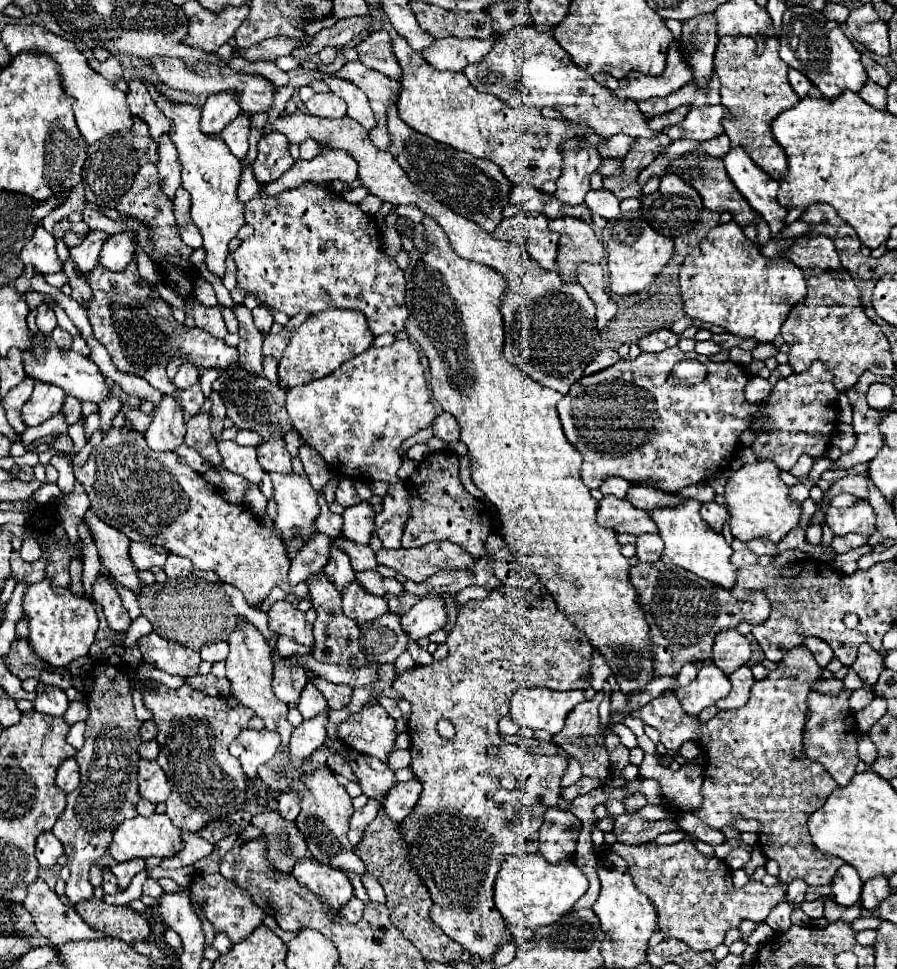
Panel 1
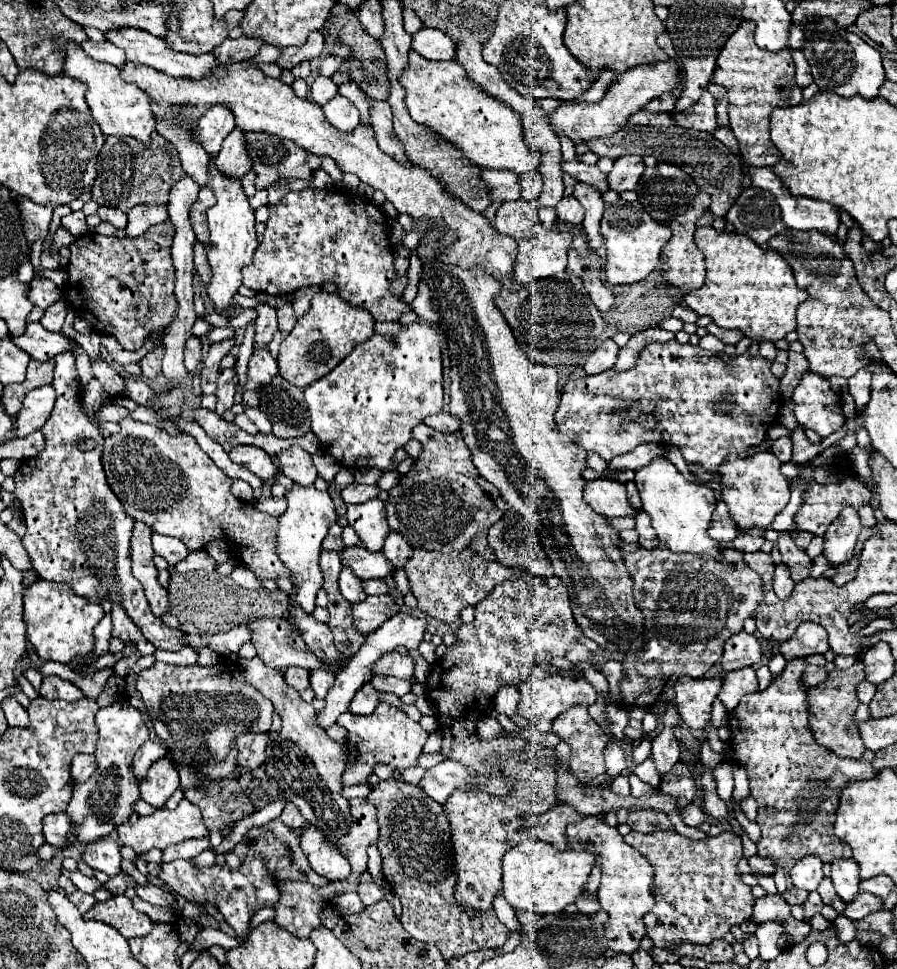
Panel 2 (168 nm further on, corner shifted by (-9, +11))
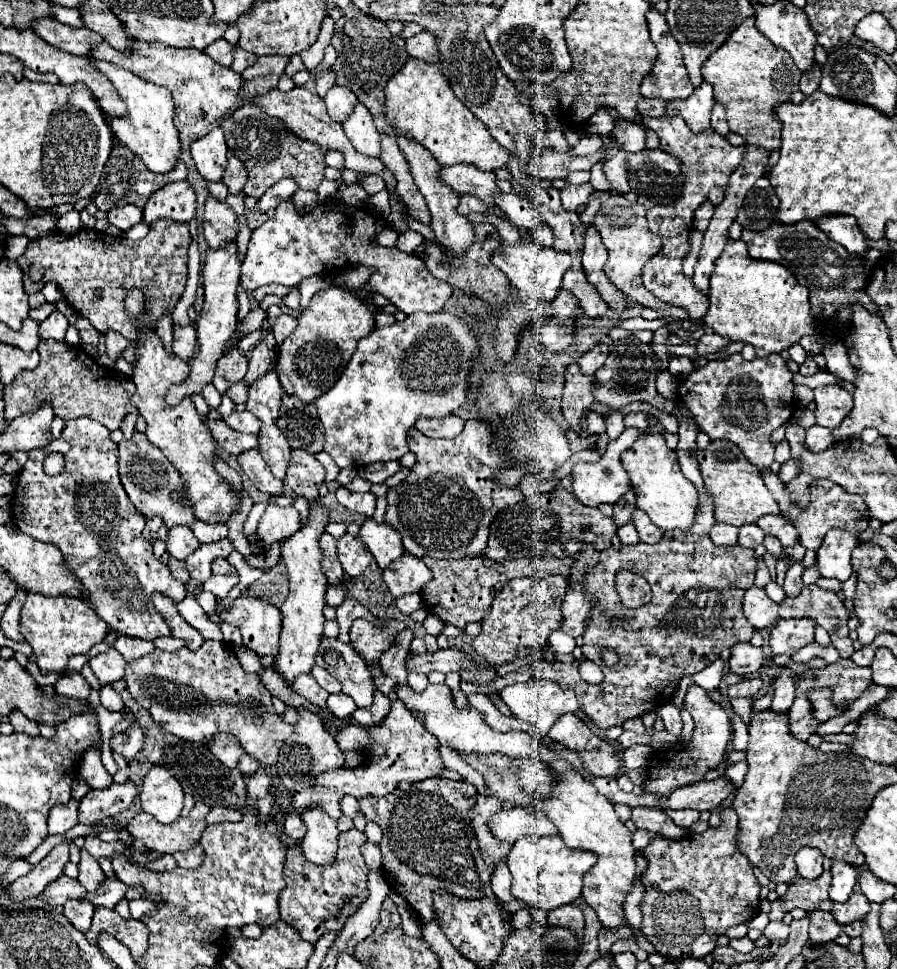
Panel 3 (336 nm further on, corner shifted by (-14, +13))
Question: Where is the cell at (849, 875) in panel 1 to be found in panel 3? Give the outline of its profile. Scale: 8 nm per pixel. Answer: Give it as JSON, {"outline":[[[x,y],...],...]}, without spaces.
{"outline":[[[832,861],[832,889],[830,899],[832,901],[848,901],[850,893],[854,891],[854,885],[858,883],[858,869],[844,861]]]}

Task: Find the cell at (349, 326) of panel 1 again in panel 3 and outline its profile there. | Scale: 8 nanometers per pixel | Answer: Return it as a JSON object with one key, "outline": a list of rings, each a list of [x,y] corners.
{"outline":[[[338,287],[318,291],[298,317],[298,327],[294,333],[278,347],[276,369],[284,391],[308,403],[320,397],[320,393],[328,391],[346,369],[358,339],[368,337],[374,327],[372,309],[350,291]]]}

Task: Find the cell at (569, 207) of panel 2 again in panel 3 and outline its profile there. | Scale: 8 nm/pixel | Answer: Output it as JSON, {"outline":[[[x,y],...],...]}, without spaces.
{"outline":[[[584,183],[584,185],[568,185],[562,189],[562,205],[564,209],[568,211],[576,211],[578,207],[586,205],[590,195],[594,193],[592,185],[590,183]]]}

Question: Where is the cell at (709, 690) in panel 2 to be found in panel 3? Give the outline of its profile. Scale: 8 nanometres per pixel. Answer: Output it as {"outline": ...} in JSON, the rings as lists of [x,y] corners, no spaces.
{"outline":[[[690,685],[684,705],[694,719],[694,743],[692,747],[686,747],[684,753],[662,753],[662,759],[656,759],[654,753],[648,765],[648,779],[644,783],[644,789],[656,789],[656,793],[668,793],[668,789],[704,779],[706,771],[718,767],[720,761],[724,759],[730,741],[730,719],[726,709],[720,703],[712,701],[710,695],[698,685]]]}

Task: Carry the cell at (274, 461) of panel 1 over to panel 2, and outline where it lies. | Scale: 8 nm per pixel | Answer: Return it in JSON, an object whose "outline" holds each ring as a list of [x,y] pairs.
{"outline":[[[289,447],[289,449],[281,451],[277,457],[281,463],[283,475],[289,477],[293,483],[297,483],[301,487],[315,483],[317,469],[315,469],[311,455],[307,451],[303,451],[301,447]]]}

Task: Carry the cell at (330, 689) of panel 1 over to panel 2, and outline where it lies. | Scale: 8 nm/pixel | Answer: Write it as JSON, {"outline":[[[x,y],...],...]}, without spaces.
{"outline":[[[365,683],[365,685],[359,689],[359,693],[353,697],[349,711],[351,711],[353,715],[371,715],[377,705],[379,705],[377,691],[373,689],[371,683]]]}

